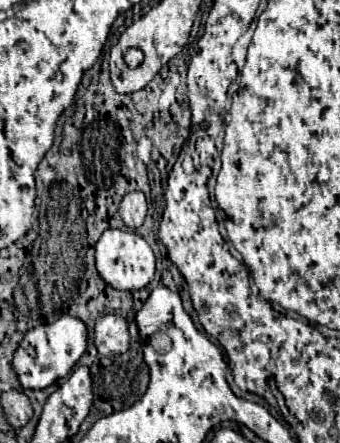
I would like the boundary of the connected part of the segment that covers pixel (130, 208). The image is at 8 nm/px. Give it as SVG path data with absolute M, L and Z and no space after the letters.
M131 191L123 197L123 201L119 205L119 215L131 231L135 231L143 225L145 213L147 213L147 201L145 201L143 191Z

